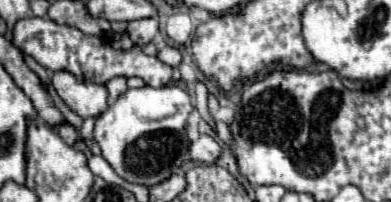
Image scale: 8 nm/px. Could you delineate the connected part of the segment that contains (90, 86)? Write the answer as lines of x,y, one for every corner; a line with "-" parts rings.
67,71
53,73
53,87
61,101
83,119
99,117
109,107
105,85
97,85
83,77
75,77

